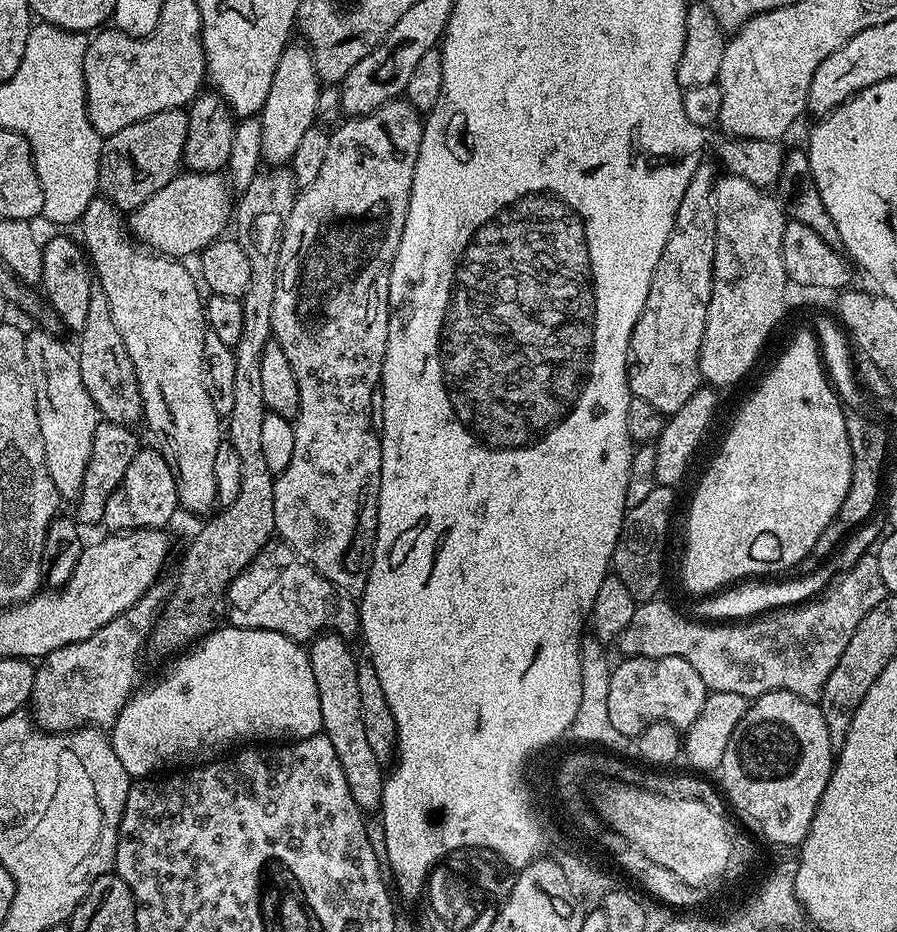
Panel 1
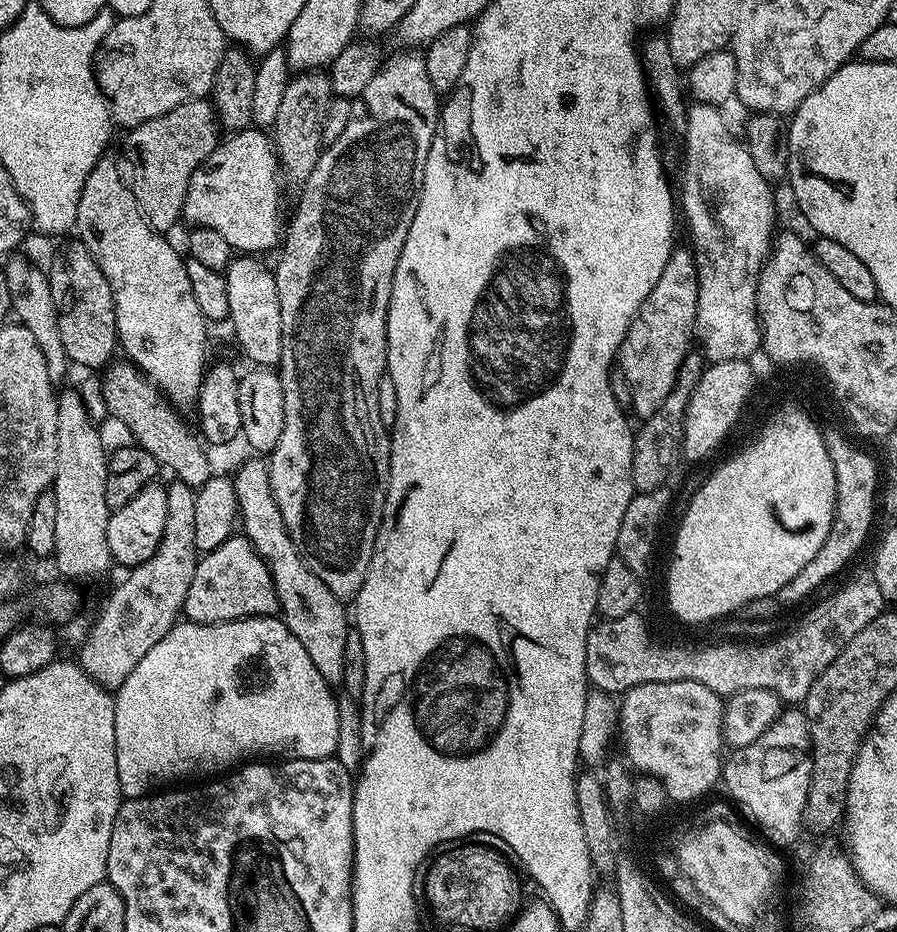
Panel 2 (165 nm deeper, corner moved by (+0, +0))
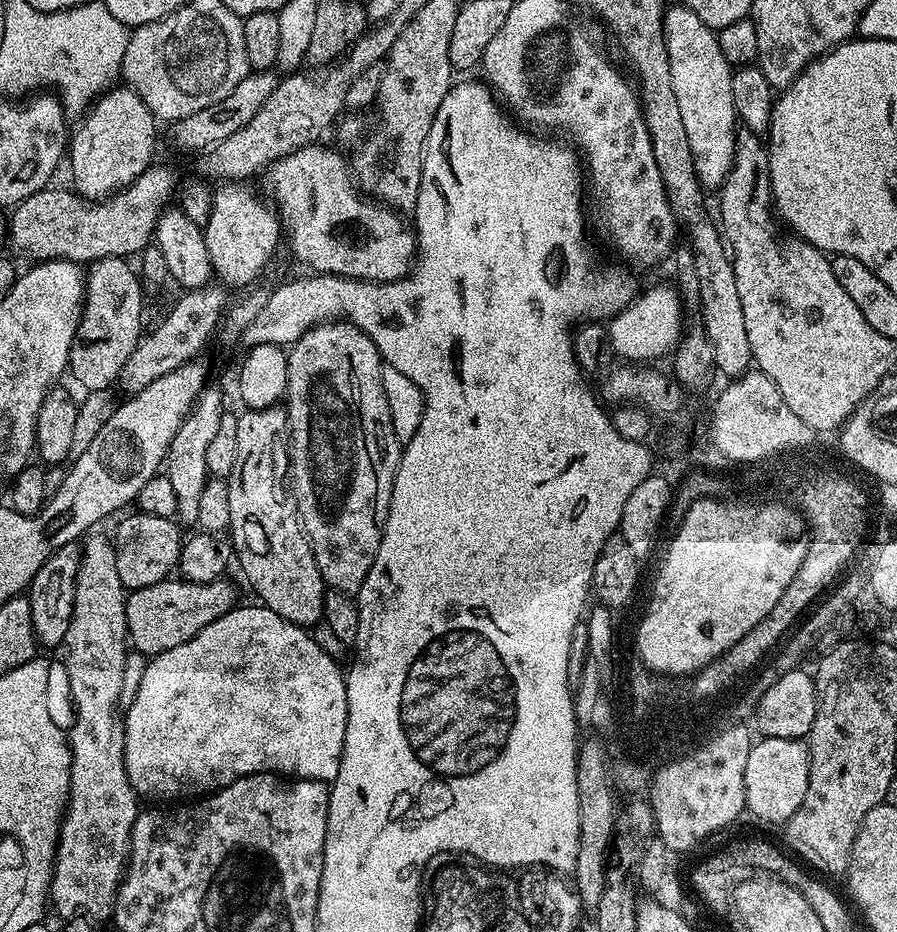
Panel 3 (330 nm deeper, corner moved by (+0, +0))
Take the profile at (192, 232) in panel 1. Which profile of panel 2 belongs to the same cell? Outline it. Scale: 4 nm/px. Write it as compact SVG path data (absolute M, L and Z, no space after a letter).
M255 126L251 128L243 128L243 130L240 132L233 132L227 138L221 139L218 147L215 148L210 154L210 158L206 158L206 162L202 162L202 166L198 166L198 170L194 170L194 174L190 178L190 186L186 190L184 211L182 213L183 219L185 221L189 220L189 225L198 228L218 230L218 234L222 234L222 238L226 238L226 242L230 242L230 246L237 253L264 254L260 252L270 251L271 248L275 246L275 244L277 247L277 245L279 245L282 240L282 224L280 228L280 180L282 184L280 161L276 158L276 149L274 147L273 141L270 139L269 133Z

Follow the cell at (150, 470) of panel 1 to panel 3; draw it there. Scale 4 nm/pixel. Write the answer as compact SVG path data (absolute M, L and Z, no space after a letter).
M139 510L133 513L117 526L114 535L118 578L122 578L122 586L126 590L154 586L169 579L177 571L182 547L182 528L175 519L158 518Z

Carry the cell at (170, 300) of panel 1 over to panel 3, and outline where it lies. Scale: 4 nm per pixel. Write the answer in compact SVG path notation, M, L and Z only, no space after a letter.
M113 86L101 92L77 124L66 148L66 168L68 164L72 171L71 187L83 200L106 200L153 167L158 121L132 88Z

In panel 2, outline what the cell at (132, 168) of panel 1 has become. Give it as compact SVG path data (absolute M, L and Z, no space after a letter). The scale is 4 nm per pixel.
M208 98L182 102L182 106L174 106L174 110L158 118L150 118L150 122L142 122L134 128L127 129L126 135L128 137L124 140L124 160L122 159L124 179L127 180L148 225L158 233L168 234L176 223L181 223L186 190L190 186L194 170L198 170L198 166L202 166L202 162L210 158L210 154L222 139L222 129L216 118L216 110Z

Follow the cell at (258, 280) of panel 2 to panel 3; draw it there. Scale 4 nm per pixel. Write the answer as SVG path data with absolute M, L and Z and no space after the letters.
M224 182L212 192L210 218L202 225L213 273L229 289L247 289L268 268L276 247L282 244L282 225L267 203L263 204L244 182Z

